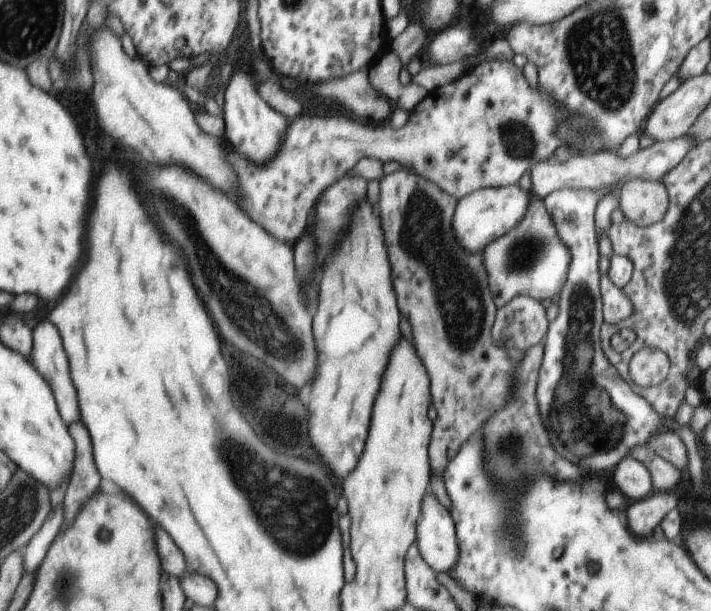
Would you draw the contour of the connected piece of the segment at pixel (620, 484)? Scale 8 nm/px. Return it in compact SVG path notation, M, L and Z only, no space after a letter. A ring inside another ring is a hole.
M625 458L614 470L612 482L614 486L628 498L642 500L652 492L652 481L645 463L639 459Z

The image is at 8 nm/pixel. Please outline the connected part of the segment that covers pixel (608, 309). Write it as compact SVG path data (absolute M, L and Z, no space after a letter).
M608 274L599 276L601 299L603 302L603 322L618 325L632 314L632 302L622 294Z

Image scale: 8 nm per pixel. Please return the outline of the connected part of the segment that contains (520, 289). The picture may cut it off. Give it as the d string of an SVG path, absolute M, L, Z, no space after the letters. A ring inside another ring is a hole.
M535 196L533 205L526 213L526 222L522 222L514 234L497 238L494 246L486 246L482 262L489 275L489 288L494 294L494 302L503 307L518 295L528 295L541 302L557 299L568 280L572 252L562 242L545 201Z

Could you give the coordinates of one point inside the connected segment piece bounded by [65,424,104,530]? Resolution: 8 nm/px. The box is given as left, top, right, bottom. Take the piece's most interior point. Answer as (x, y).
(87, 483)

